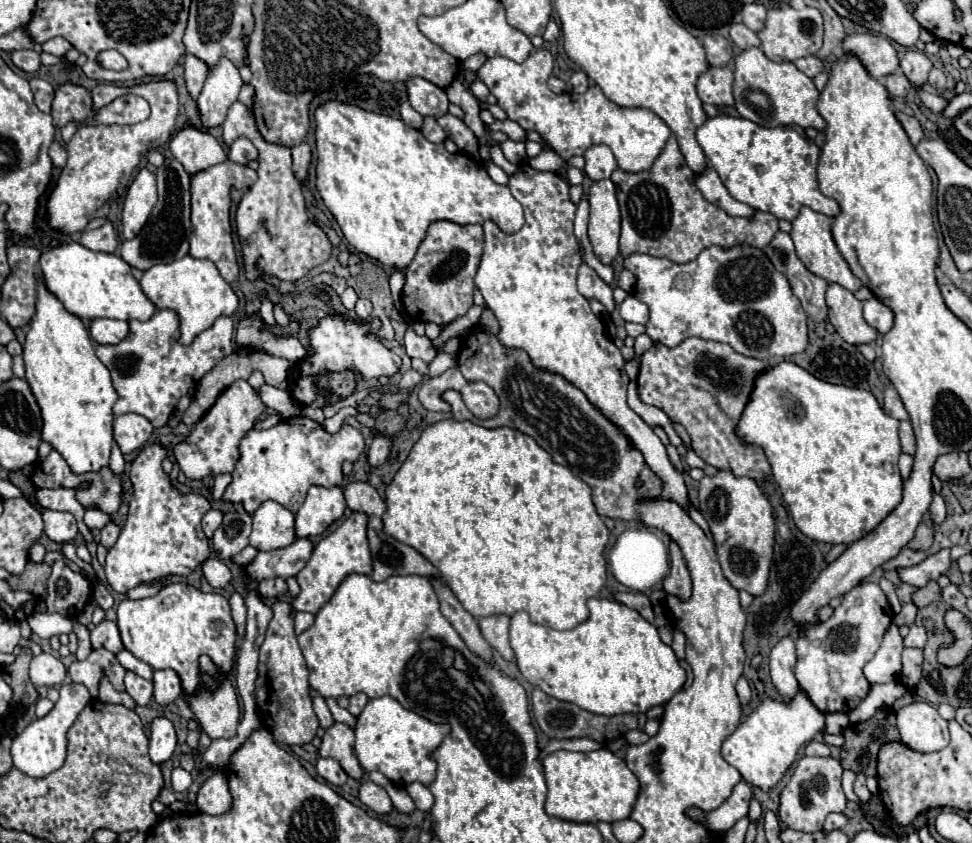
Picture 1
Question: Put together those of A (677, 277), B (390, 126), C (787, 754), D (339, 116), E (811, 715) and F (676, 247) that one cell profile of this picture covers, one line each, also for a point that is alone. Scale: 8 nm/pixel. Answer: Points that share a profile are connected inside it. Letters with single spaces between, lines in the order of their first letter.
A
B D
C E
F

